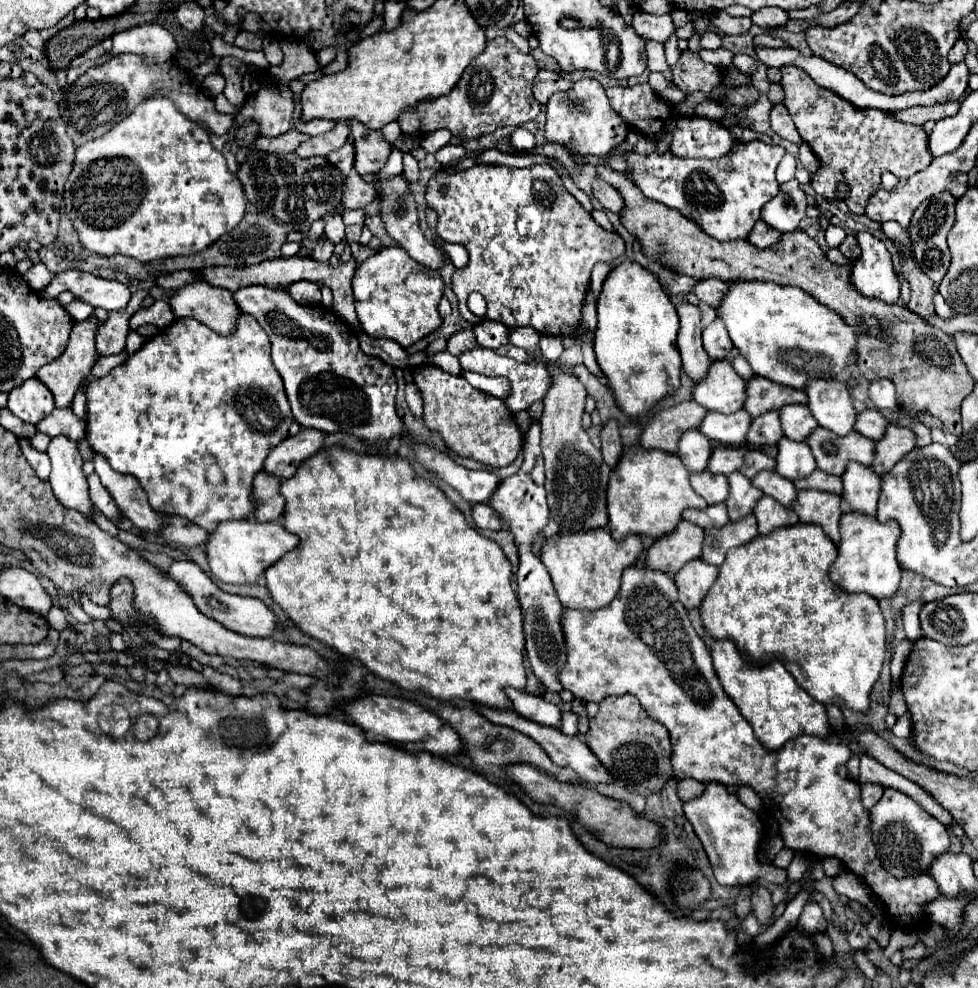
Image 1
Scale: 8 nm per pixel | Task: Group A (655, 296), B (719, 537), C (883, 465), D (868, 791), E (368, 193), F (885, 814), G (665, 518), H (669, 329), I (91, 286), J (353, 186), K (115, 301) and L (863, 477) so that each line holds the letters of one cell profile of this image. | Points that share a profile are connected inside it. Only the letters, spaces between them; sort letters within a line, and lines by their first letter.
A H
B
C
D
E J
F
G
I K
L

